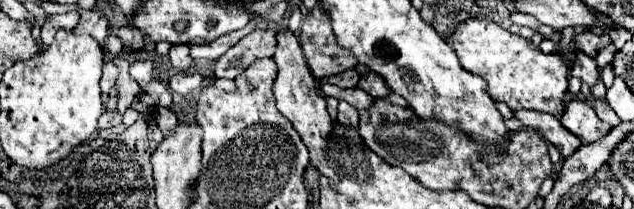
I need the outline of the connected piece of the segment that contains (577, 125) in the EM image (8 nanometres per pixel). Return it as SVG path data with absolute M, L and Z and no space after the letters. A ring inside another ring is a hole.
M576 96L564 104L560 122L566 130L576 134L582 142L594 142L594 140L606 136L606 132L610 132L610 128L612 128L610 124L606 124L604 120L600 120L594 114L590 102L582 96Z

